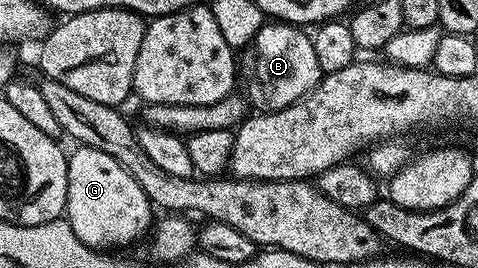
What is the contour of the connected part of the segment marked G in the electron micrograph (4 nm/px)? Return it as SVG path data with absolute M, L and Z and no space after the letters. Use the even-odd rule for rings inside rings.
M83 145L68 155L68 192L64 210L70 229L93 249L128 247L149 234L154 223L152 202L142 193L142 185L110 153Z

